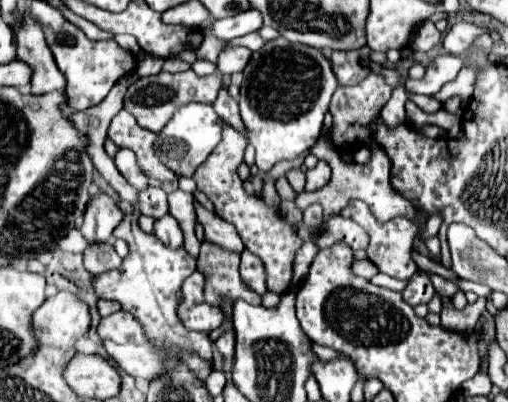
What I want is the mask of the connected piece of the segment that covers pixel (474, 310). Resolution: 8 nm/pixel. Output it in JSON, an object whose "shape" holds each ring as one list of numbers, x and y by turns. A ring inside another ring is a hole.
{"shape":[[479,297,475,305,467,305,465,311,457,311,451,299,445,299,441,311,443,329,455,329,455,333,463,333,463,329,473,329,475,323,479,321,479,315,485,311,485,305,487,305,486,298]]}

